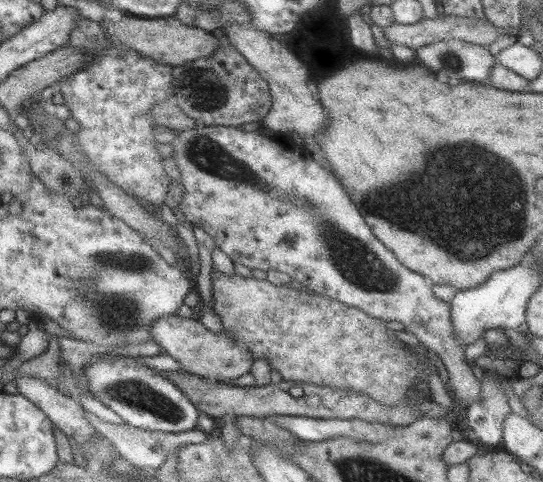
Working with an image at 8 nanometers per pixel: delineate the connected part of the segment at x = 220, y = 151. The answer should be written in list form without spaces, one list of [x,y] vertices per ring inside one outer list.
[[[203,125],[192,128],[191,130],[176,131],[176,138],[172,139],[169,144],[172,146],[172,150],[174,150],[172,157],[176,159],[176,166],[178,166],[178,172],[180,172],[182,199],[180,200],[179,208],[180,212],[182,212],[182,216],[192,225],[202,228],[206,234],[209,234],[212,240],[214,240],[214,243],[216,243],[217,248],[224,252],[224,254],[227,254],[233,263],[238,262],[238,264],[242,264],[242,266],[246,266],[248,269],[263,270],[264,272],[267,270],[285,272],[291,279],[297,280],[316,294],[360,309],[372,318],[400,322],[400,324],[404,325],[405,331],[414,335],[416,339],[418,339],[418,343],[427,350],[432,350],[442,361],[442,364],[448,372],[449,380],[447,387],[452,391],[452,395],[456,397],[458,403],[462,399],[462,401],[466,401],[467,406],[469,406],[477,398],[480,382],[474,378],[471,372],[471,364],[465,363],[464,348],[459,346],[457,339],[454,339],[452,335],[449,303],[440,300],[440,298],[436,298],[436,295],[432,292],[428,281],[424,277],[402,266],[402,264],[396,260],[396,257],[392,255],[392,251],[386,249],[386,247],[376,239],[368,224],[364,222],[364,218],[360,215],[360,211],[356,208],[356,205],[350,200],[350,197],[346,196],[344,188],[334,180],[334,176],[330,174],[329,169],[322,168],[320,163],[314,161],[306,147],[296,144],[286,133],[270,132],[270,130],[266,130],[266,128],[264,128],[262,134],[260,134],[260,132],[256,131],[244,132],[244,130],[232,126]]]

